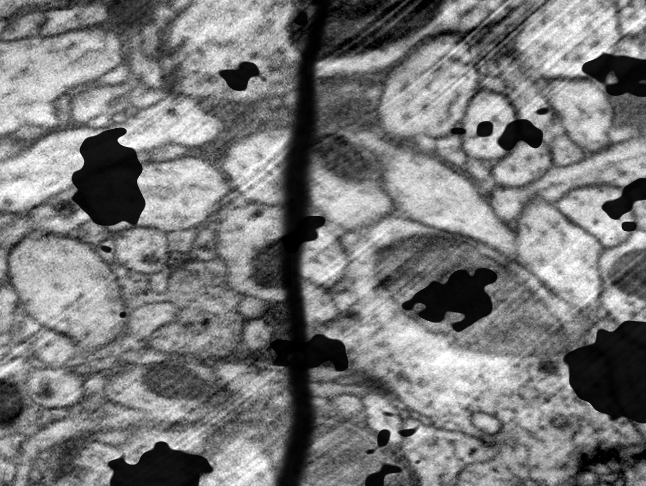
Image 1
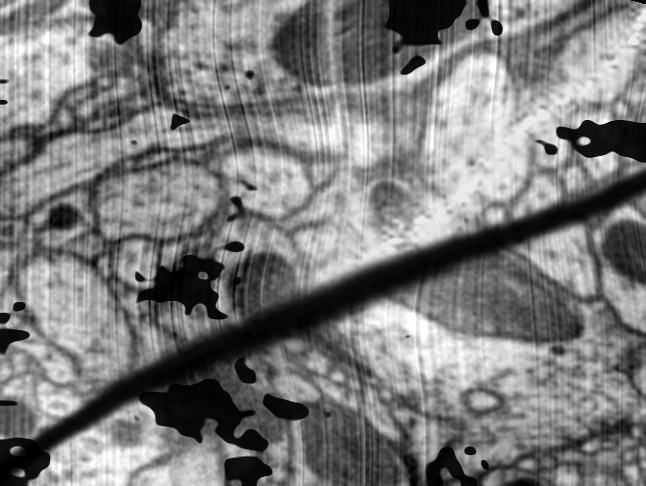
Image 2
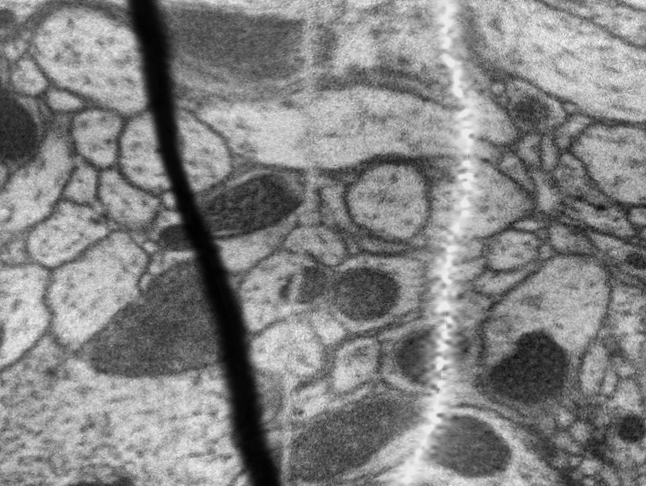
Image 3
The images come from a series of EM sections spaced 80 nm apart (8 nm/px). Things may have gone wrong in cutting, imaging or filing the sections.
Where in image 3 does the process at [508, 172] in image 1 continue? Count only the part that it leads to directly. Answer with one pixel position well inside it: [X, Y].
[130, 209]

